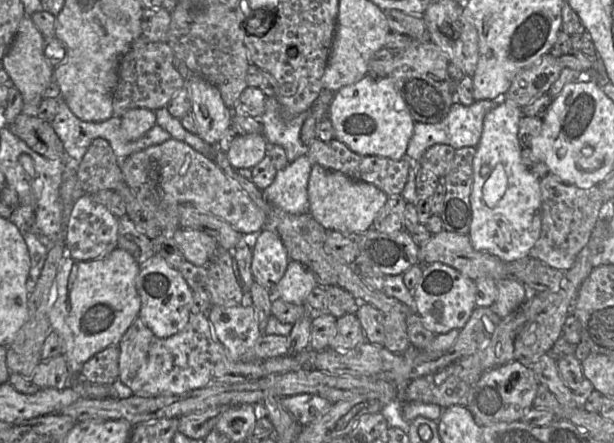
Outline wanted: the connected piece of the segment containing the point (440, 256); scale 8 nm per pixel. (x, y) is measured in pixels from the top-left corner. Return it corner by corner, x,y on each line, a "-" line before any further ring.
442,230
433,234
419,247
419,260
422,265
440,262
458,270
473,281
490,277
497,282
511,277
507,263
486,252
476,251
468,235

